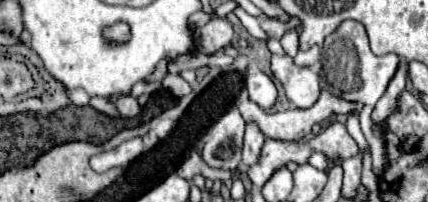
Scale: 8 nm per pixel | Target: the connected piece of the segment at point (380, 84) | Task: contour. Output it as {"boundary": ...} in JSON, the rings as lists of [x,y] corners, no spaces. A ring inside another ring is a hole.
{"boundary":[[[343,21],[339,25],[339,29],[335,33],[331,33],[325,43],[323,43],[323,55],[321,55],[321,73],[323,73],[323,81],[327,85],[327,89],[341,97],[341,99],[347,99],[347,101],[361,101],[363,103],[363,109],[361,109],[361,129],[363,129],[363,135],[371,147],[371,159],[373,159],[373,173],[377,177],[383,175],[385,167],[387,167],[387,157],[385,157],[385,143],[377,137],[373,137],[373,131],[371,131],[371,111],[373,111],[373,105],[379,101],[379,97],[385,93],[387,89],[387,83],[391,81],[395,69],[397,69],[397,63],[399,63],[399,57],[389,53],[389,55],[383,55],[383,57],[377,57],[371,53],[369,49],[369,39],[367,39],[367,33],[363,29],[361,23],[357,21]]]}

